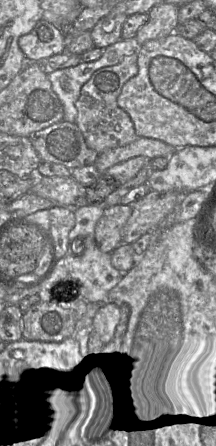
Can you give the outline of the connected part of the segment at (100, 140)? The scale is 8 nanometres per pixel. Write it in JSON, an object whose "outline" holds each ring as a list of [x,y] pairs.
{"outline":[[[133,53],[117,65],[103,67],[94,72],[81,88],[80,97],[76,101],[76,124],[87,146],[98,154],[125,146],[138,138],[131,118],[117,103],[123,86],[138,73],[138,69],[138,54]]]}

